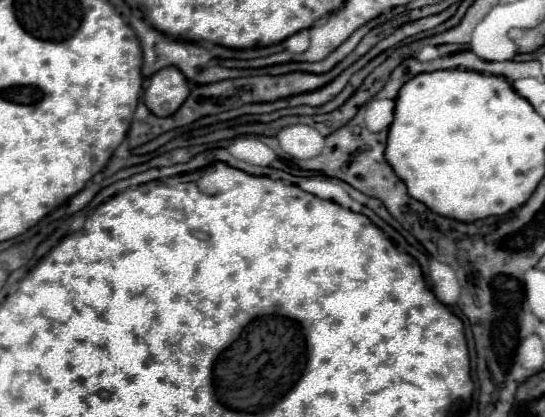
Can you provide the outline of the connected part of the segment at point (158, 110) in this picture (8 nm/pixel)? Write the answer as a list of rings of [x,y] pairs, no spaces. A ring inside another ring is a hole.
[[[175,66],[155,72],[143,94],[143,102],[155,116],[171,116],[189,96],[187,78]]]

